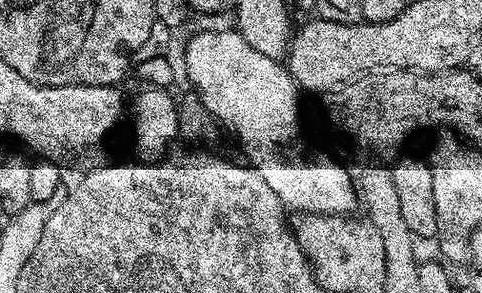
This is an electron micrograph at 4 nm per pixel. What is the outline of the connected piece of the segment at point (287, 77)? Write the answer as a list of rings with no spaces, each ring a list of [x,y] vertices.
[[[233,28],[222,29],[219,33],[198,33],[194,38],[185,42],[186,53],[186,76],[189,83],[194,85],[199,100],[211,115],[216,118],[223,126],[226,125],[232,132],[238,136],[238,141],[242,144],[242,149],[246,152],[245,160],[254,166],[256,171],[260,171],[260,175],[264,175],[264,180],[268,182],[268,187],[272,187],[272,191],[276,191],[276,195],[280,198],[283,206],[289,210],[298,213],[337,213],[339,215],[350,215],[355,212],[356,198],[354,196],[354,185],[350,181],[351,170],[345,169],[342,165],[337,165],[330,157],[325,157],[322,153],[313,153],[310,150],[310,137],[306,134],[306,129],[302,126],[302,109],[298,106],[298,93],[300,94],[300,86],[295,81],[294,76],[290,74],[289,68],[281,60],[269,57],[268,55],[260,55],[260,51],[256,51],[256,47],[248,47],[248,43],[242,38],[242,34]]]

